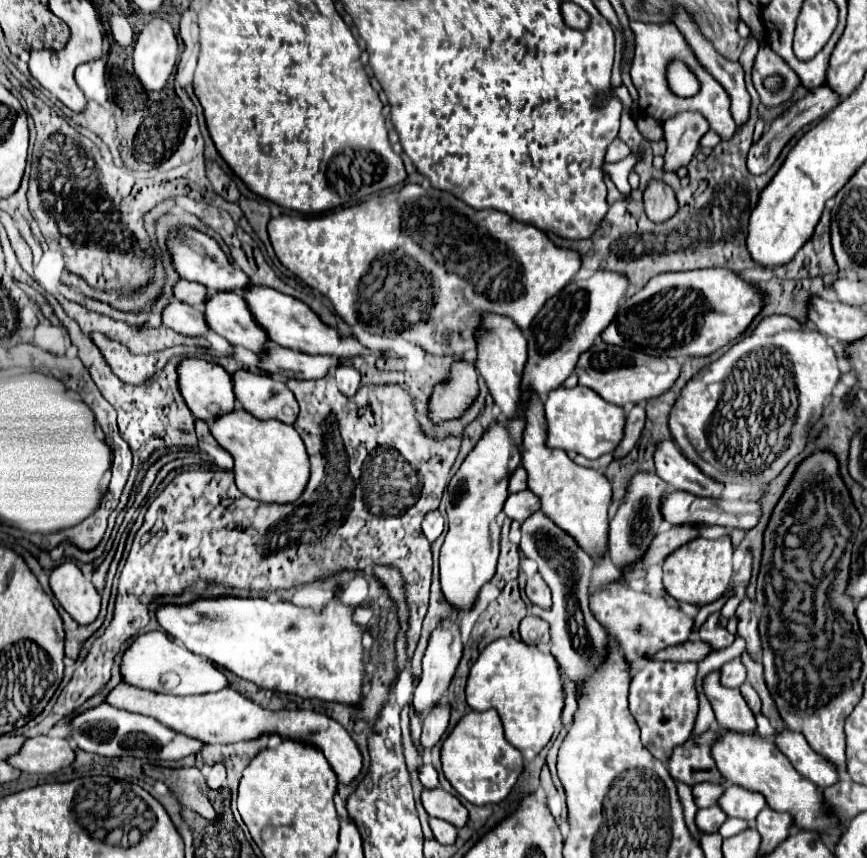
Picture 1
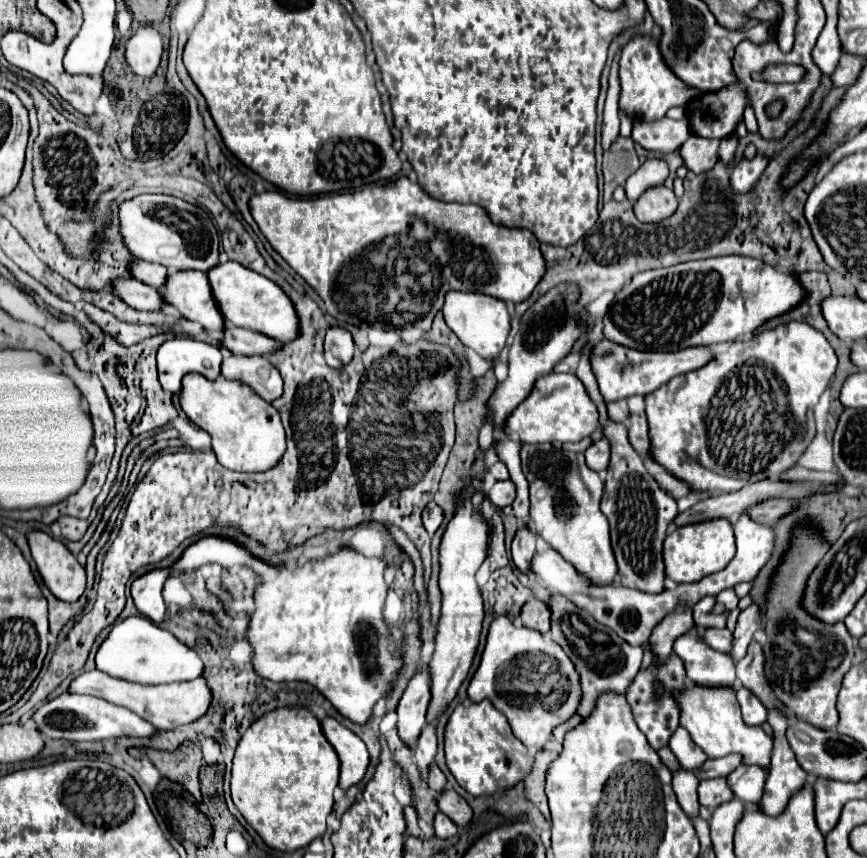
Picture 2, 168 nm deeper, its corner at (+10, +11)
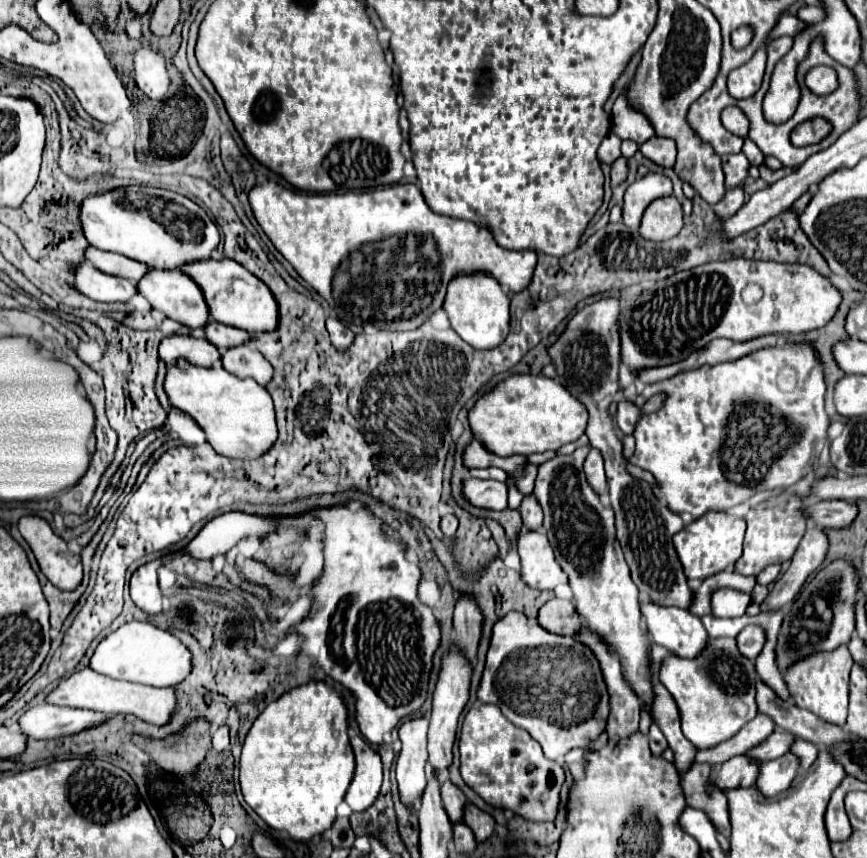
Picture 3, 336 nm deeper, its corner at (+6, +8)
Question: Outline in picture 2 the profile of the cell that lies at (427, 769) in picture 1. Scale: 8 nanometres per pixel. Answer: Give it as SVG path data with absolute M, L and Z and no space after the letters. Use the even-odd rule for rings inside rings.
M432 764L432 766L430 766L430 772L426 774L426 782L428 782L428 786L430 786L432 790L436 790L436 792L444 790L446 778L444 778L444 774L440 772L440 768L438 768L436 764Z

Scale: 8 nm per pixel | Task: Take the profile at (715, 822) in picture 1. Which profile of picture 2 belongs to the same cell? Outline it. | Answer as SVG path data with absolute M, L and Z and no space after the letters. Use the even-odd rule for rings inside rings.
M714 778L714 780L704 780L698 786L698 802L710 810L718 808L718 804L724 804L726 800L732 800L734 794L730 792L726 778Z

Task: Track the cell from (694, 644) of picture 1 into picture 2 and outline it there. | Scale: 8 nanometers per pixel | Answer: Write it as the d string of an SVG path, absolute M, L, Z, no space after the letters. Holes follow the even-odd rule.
M706 628L702 640L706 640L706 644L710 644L710 648L718 650L718 652L728 652L730 650L730 642L732 642L732 632L728 628Z

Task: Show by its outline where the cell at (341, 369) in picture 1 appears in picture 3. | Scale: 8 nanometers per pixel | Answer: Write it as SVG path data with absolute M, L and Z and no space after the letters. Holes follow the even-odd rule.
M328 318L326 321L326 328L330 337L332 337L332 343L336 345L336 349L344 351L352 339L354 339L354 333L352 333L349 327L346 327L344 323L341 323L337 318Z

